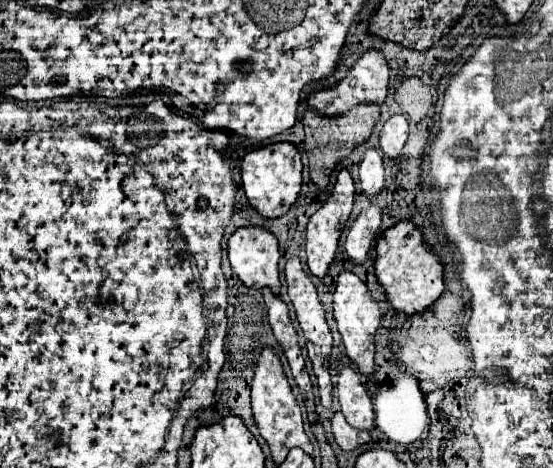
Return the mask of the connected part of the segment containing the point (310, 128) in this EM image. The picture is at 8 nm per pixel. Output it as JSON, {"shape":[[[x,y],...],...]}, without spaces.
{"shape":[[[357,105],[349,113],[341,117],[319,117],[317,113],[311,113],[311,109],[305,111],[303,115],[303,127],[305,127],[305,151],[309,157],[309,169],[311,169],[311,181],[325,191],[331,179],[333,169],[351,155],[351,151],[361,145],[363,141],[369,139],[381,111],[379,105]]]}

